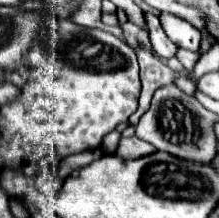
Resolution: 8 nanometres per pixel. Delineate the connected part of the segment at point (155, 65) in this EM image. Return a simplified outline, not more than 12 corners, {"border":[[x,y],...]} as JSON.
{"border":[[139,47],[141,97],[129,117],[137,125],[151,97],[181,73],[169,69],[151,51]]}

